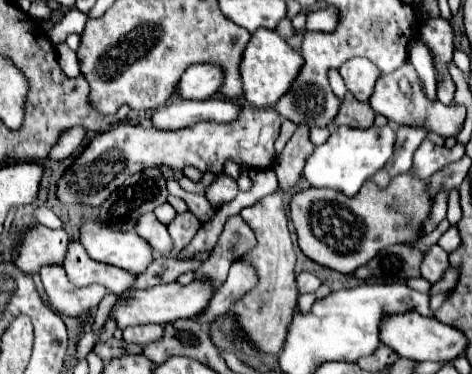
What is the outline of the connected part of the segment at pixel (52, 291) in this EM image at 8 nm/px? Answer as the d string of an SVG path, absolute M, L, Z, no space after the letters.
M62 264L44 266L42 280L48 294L48 304L64 316L86 316L106 296L106 288L98 284L86 288L72 286Z

